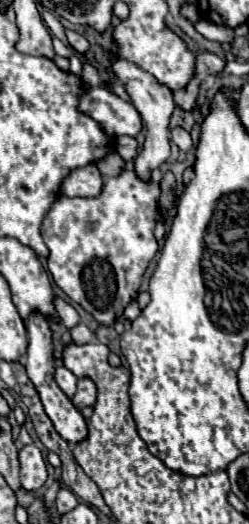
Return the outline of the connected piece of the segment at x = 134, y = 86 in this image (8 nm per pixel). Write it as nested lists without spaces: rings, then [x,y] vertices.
[[[114,57],[112,65],[110,65],[114,77],[124,85],[128,97],[132,99],[134,107],[138,109],[138,113],[142,115],[144,127],[146,127],[146,143],[142,153],[136,157],[134,161],[134,173],[136,177],[140,177],[142,181],[148,181],[150,173],[168,159],[170,155],[170,139],[168,139],[168,123],[170,123],[170,115],[174,111],[174,93],[172,89],[168,89],[166,85],[160,85],[156,81],[156,77],[152,77],[150,73],[144,73],[144,69],[140,69],[138,65],[132,65],[130,61],[124,61],[122,57]]]

